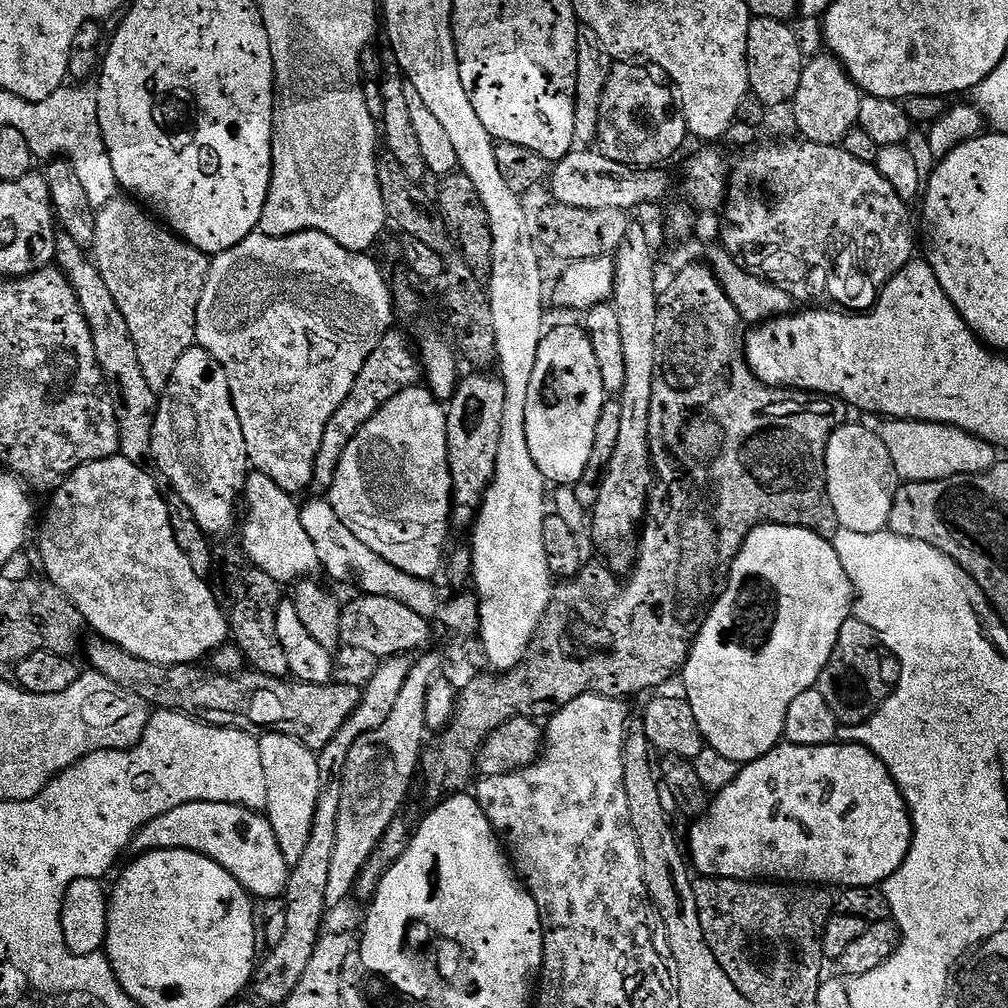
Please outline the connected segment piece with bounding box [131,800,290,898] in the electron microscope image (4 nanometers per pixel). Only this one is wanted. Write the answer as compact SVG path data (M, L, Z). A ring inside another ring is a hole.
M190 802L146 822L137 830L131 851L136 854L156 852L159 848L178 850L189 848L203 856L209 856L222 866L253 897L285 895L290 875L290 865L278 846L278 838L267 815L255 808L243 808L240 804L215 804L214 802Z

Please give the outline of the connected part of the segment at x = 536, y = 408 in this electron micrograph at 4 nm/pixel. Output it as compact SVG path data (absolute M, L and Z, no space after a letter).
M564 324L561 328L545 331L542 346L538 346L538 363L534 366L534 378L530 378L530 398L526 406L526 442L530 442L530 454L538 462L545 481L573 486L582 478L590 462L595 442L595 427L606 403L606 389L594 356L594 346L583 327Z

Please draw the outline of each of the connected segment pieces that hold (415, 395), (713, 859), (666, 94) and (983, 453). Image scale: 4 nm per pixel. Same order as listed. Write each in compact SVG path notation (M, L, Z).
M427 387L407 388L402 390L402 394L394 394L394 398L386 401L378 414L374 414L374 418L370 418L370 422L358 430L350 446L346 446L346 454L342 454L342 462L338 462L338 474L334 474L334 482L326 493L334 514L338 514L338 518L366 546L398 570L424 580L432 580L446 560L444 543L448 540L452 519L452 479L446 450L447 425L445 405Z
M833 742L817 748L798 746L797 744L781 743L772 748L762 758L751 760L741 767L736 780L715 793L706 819L695 821L692 828L692 852L690 848L690 864L693 869L700 871L704 878L719 878L722 880L751 880L753 882L791 882L797 886L833 886L837 884L840 890L849 888L874 888L883 885L885 880L892 877L904 864L908 851L912 846L912 813L900 792L891 773L876 755L860 744Z
M613 63L610 82L606 82L606 94L602 94L596 138L599 151L606 158L652 170L660 166L656 164L670 159L683 146L684 139L689 139L690 133L664 73L655 66L639 68L636 64L639 63Z
M869 415L866 426L874 434L878 434L882 442L886 442L890 458L896 467L896 475L904 482L941 480L958 474L973 476L975 472L993 468L998 459L997 449L993 445L948 424L926 424L918 420L893 420Z

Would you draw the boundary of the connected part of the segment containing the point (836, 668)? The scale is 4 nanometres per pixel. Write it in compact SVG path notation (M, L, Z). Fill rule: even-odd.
M849 618L838 634L838 642L830 654L830 662L820 675L818 685L822 698L830 702L841 725L865 724L888 701L900 680L898 658L872 625Z

